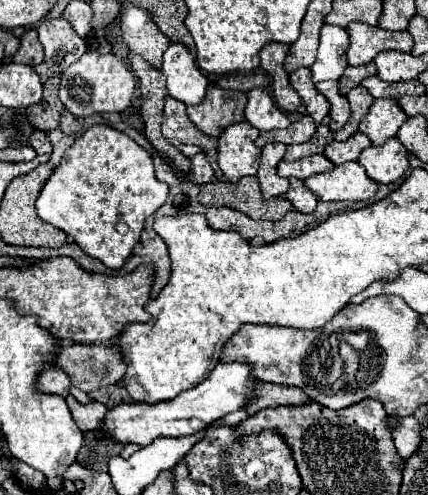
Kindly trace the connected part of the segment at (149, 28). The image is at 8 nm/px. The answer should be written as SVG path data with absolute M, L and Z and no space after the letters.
M126 5L120 15L120 29L130 51L142 55L152 67L160 69L162 55L168 49L170 39L160 33L150 15L140 7Z

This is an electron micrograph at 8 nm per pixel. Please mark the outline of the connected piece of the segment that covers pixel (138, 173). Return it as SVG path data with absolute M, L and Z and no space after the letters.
M92 125L64 153L62 163L46 181L36 199L36 213L42 221L56 225L66 235L70 235L90 257L100 259L110 269L120 269L140 239L144 219L152 215L166 201L166 197L168 185L156 179L152 157L138 143L108 125Z

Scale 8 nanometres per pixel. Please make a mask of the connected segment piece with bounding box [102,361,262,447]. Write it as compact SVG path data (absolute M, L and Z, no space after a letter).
M218 363L212 373L194 389L188 389L180 393L178 397L154 405L146 403L122 403L114 407L108 417L106 425L102 427L104 435L122 443L138 443L138 445L148 445L156 437L166 435L166 437L180 437L180 435L190 435L206 429L212 421L222 419L224 415L244 409L246 403L254 401L256 389L262 381L258 381L252 373L252 365L246 363Z

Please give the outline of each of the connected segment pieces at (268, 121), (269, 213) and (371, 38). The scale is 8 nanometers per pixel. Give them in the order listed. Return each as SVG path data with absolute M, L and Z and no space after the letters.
M252 89L248 93L246 121L260 131L286 129L290 125L290 119L276 107L272 97L264 89Z
M244 177L236 183L212 181L200 185L200 203L206 207L232 207L250 219L270 221L278 221L288 211L292 211L292 205L284 195L264 199L256 177Z
M350 23L346 27L350 35L350 47L346 51L350 65L370 63L378 51L404 51L412 49L412 37L404 31L386 31L380 27L370 27L366 23Z

